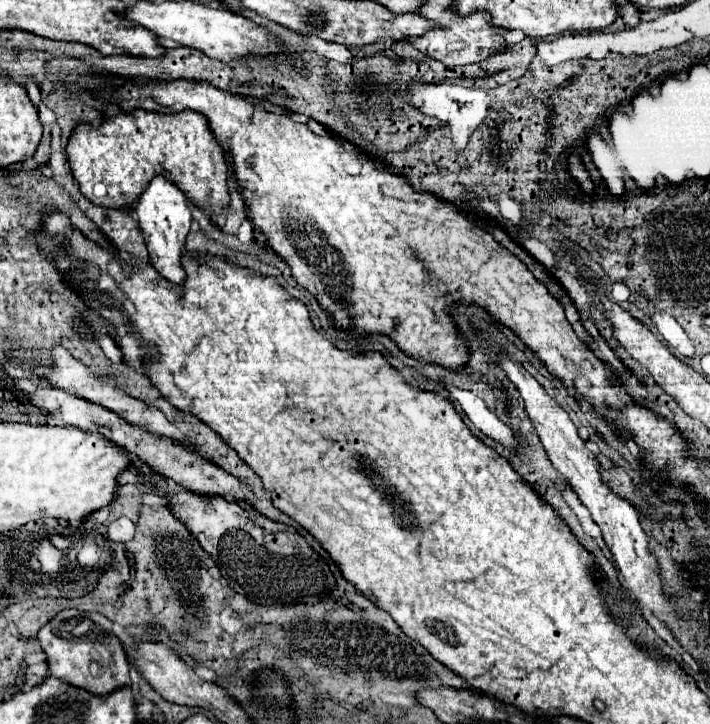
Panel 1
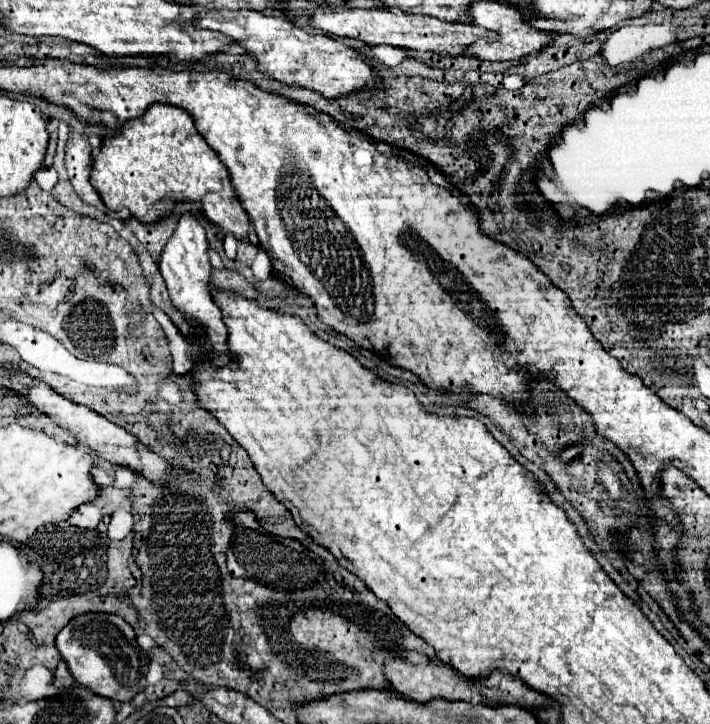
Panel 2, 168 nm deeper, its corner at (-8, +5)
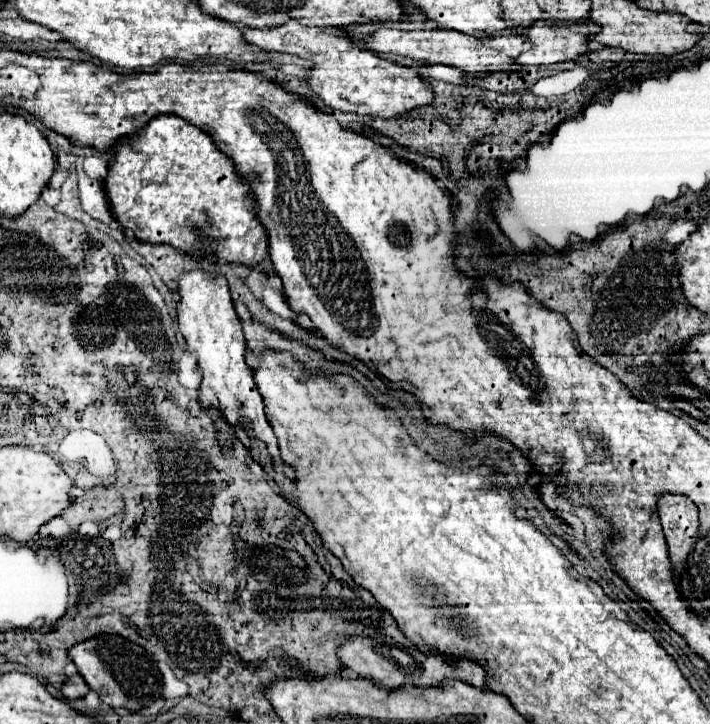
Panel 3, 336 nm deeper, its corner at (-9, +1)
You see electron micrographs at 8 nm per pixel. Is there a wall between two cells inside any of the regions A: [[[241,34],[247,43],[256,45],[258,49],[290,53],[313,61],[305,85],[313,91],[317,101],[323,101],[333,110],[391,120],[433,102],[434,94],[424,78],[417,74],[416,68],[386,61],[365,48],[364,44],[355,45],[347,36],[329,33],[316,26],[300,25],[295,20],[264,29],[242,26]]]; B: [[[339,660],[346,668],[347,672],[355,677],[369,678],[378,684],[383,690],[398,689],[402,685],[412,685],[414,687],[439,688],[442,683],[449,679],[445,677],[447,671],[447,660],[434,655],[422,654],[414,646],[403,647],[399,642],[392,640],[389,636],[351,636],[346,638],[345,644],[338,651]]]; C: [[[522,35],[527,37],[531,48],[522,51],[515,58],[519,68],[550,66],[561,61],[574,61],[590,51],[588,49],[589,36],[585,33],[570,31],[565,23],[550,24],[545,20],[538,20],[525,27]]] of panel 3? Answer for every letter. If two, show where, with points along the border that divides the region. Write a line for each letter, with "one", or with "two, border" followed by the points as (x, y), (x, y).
A: one
B: one
C: one

